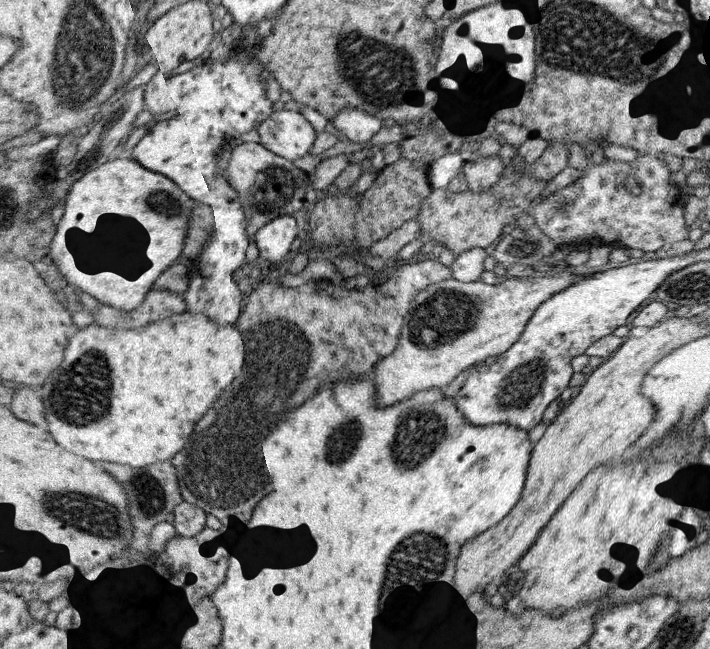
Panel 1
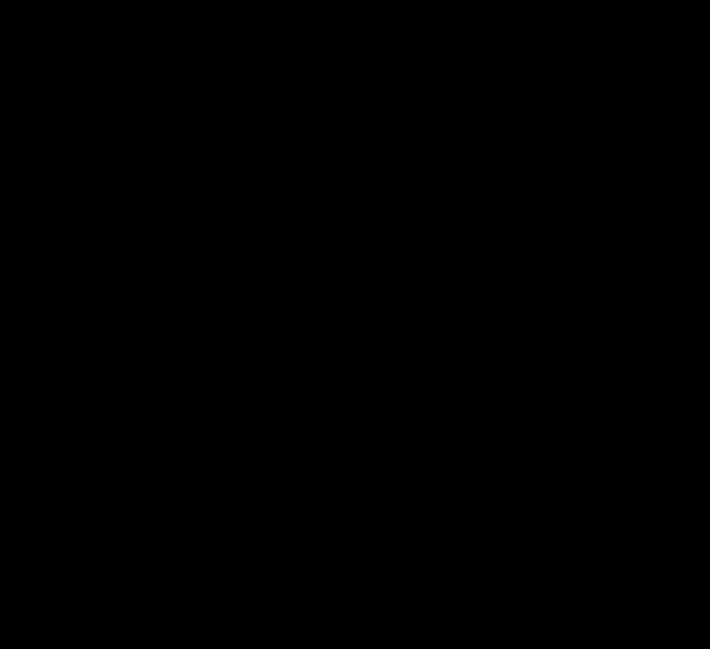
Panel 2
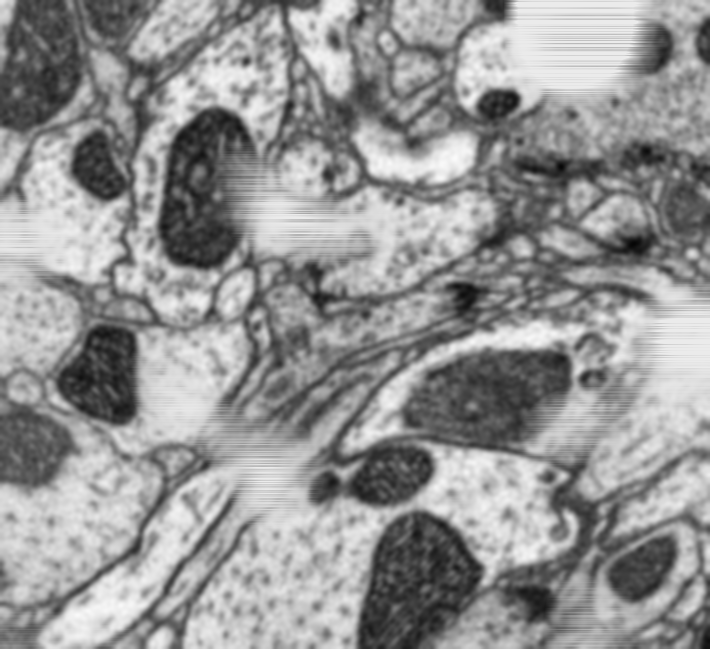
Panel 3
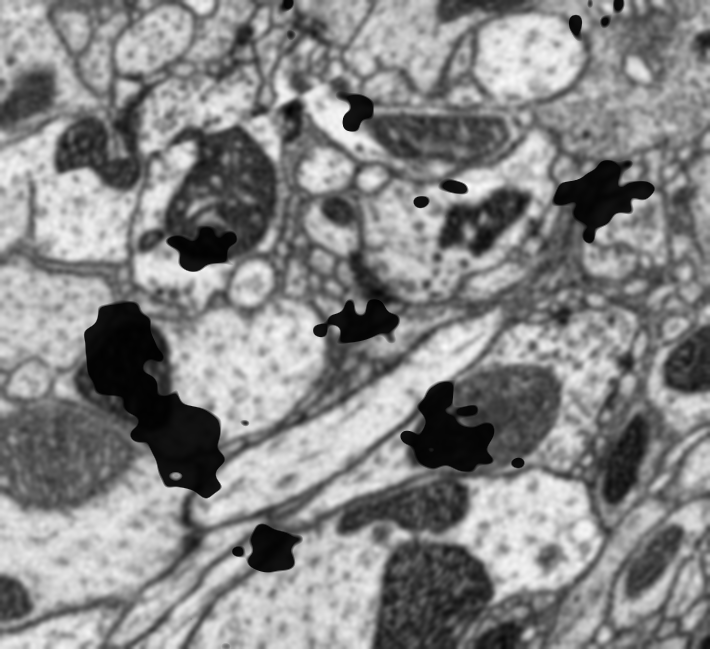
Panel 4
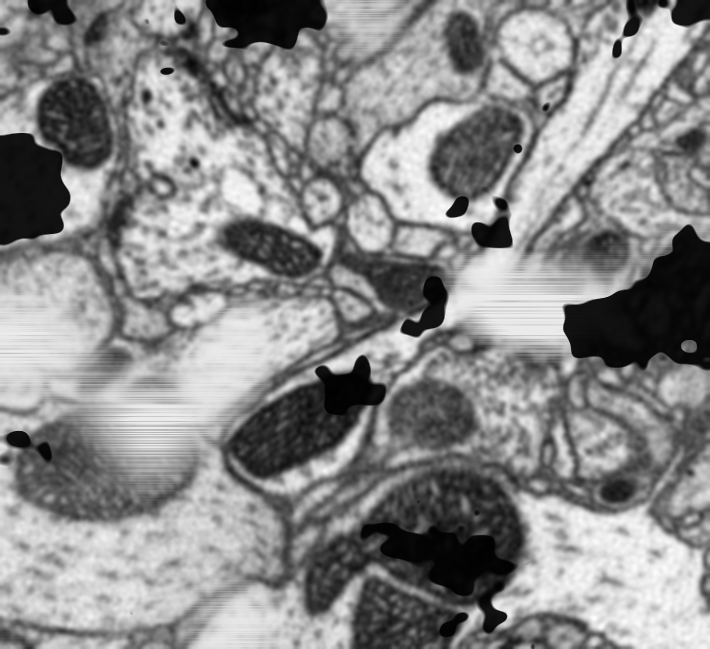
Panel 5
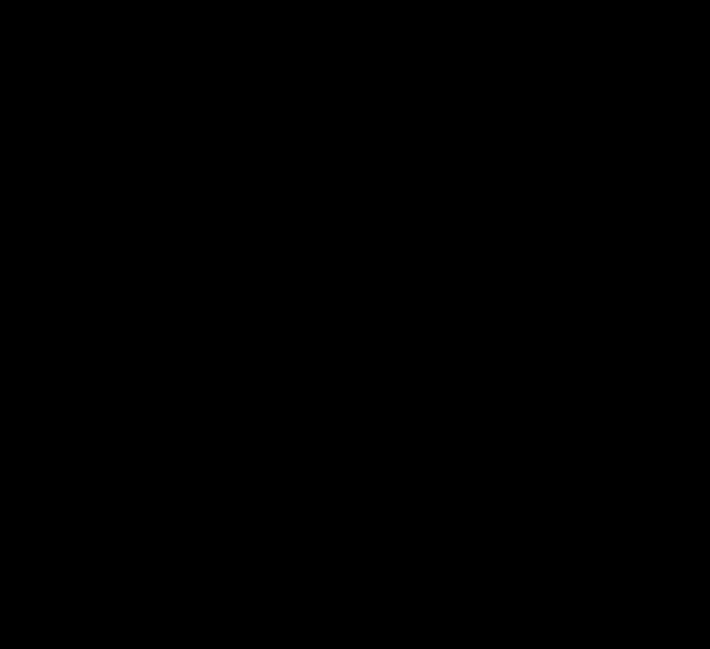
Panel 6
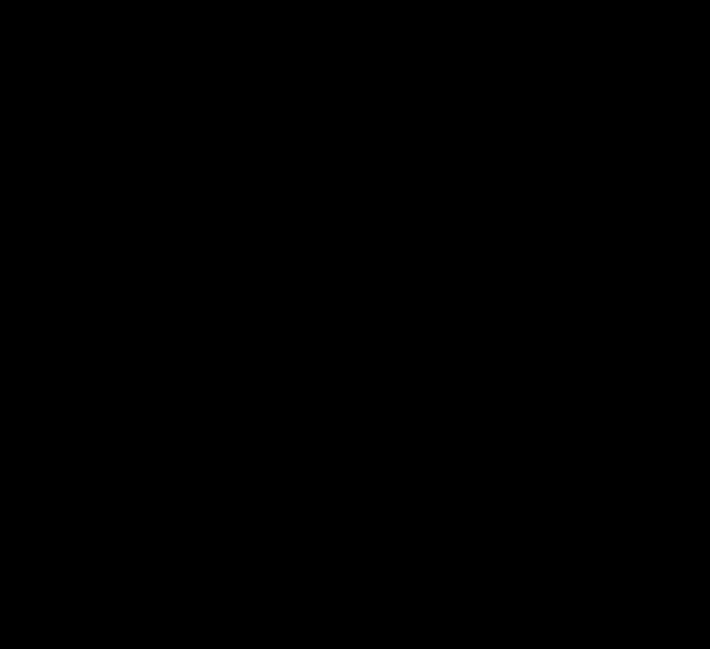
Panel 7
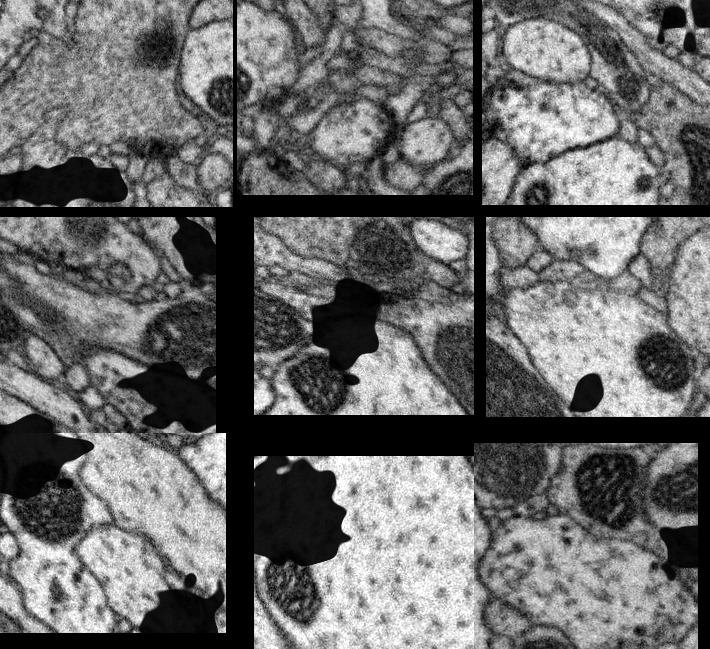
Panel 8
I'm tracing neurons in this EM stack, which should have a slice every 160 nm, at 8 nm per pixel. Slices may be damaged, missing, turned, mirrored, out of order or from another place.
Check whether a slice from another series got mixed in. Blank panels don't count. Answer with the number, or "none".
none

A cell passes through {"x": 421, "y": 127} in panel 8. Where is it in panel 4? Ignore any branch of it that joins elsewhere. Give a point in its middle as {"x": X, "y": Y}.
{"x": 329, "y": 169}

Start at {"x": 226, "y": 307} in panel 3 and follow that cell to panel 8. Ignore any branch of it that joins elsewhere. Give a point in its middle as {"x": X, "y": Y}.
{"x": 440, "y": 243}

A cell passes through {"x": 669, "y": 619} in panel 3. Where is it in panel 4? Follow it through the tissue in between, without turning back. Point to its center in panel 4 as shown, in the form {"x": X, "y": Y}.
{"x": 690, "y": 586}

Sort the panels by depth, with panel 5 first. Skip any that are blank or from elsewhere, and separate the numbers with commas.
5, 4, 3, 1, 8

